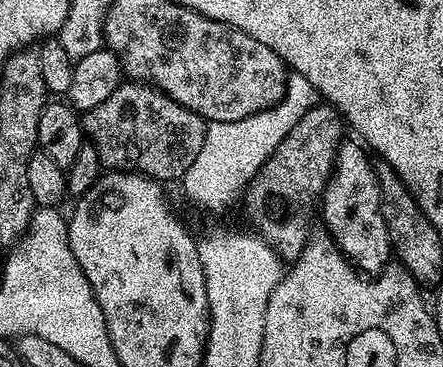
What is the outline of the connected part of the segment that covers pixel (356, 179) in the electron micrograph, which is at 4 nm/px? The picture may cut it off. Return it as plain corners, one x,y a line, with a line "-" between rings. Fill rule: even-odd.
344,141
339,144
337,157
335,158
335,168
329,177
327,188
323,190
321,196
321,215
323,211
323,223
328,227
324,228
335,240
339,252
355,266
356,271
368,277
375,277
387,266
393,252
389,241
389,233
385,229
385,217
381,217
381,193
375,176
375,163
369,154
368,148
362,142
354,142

